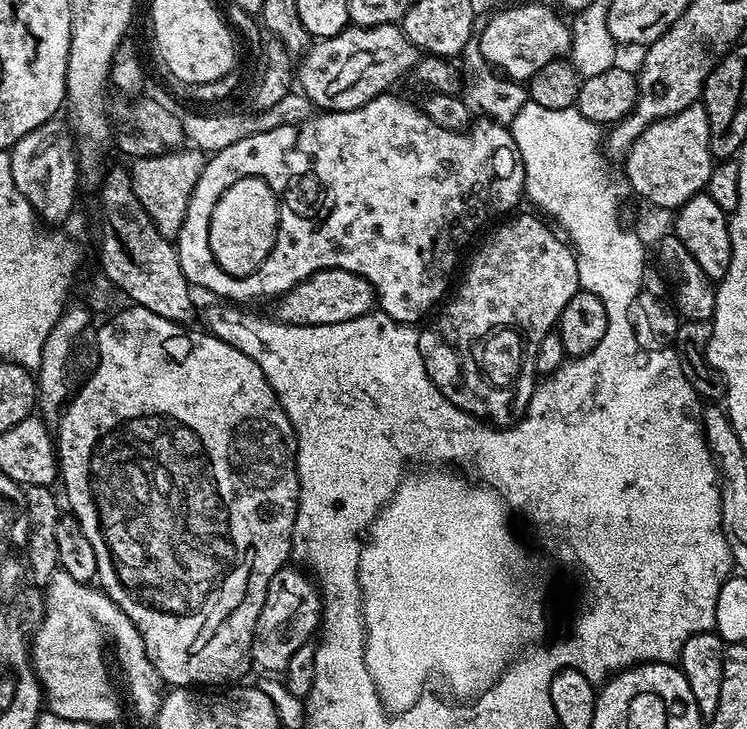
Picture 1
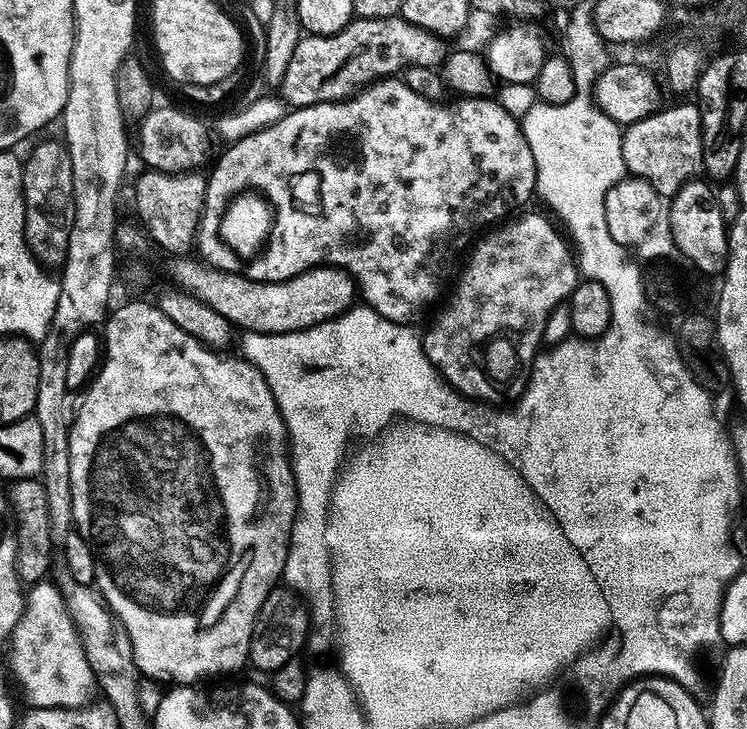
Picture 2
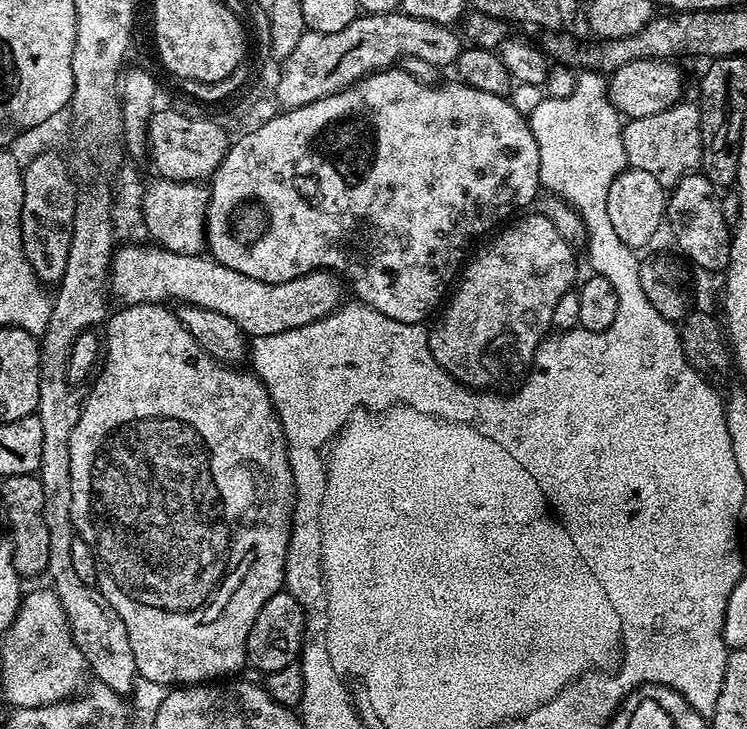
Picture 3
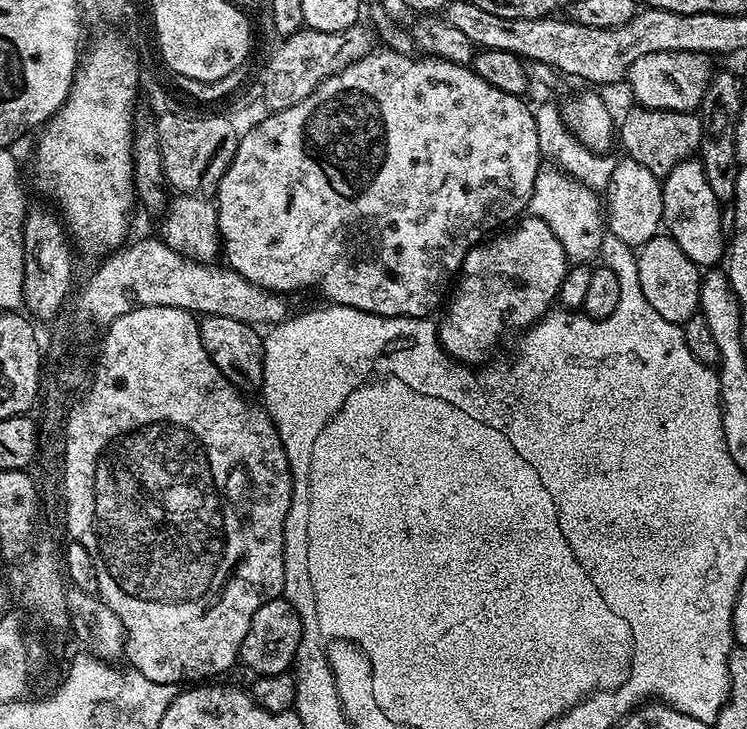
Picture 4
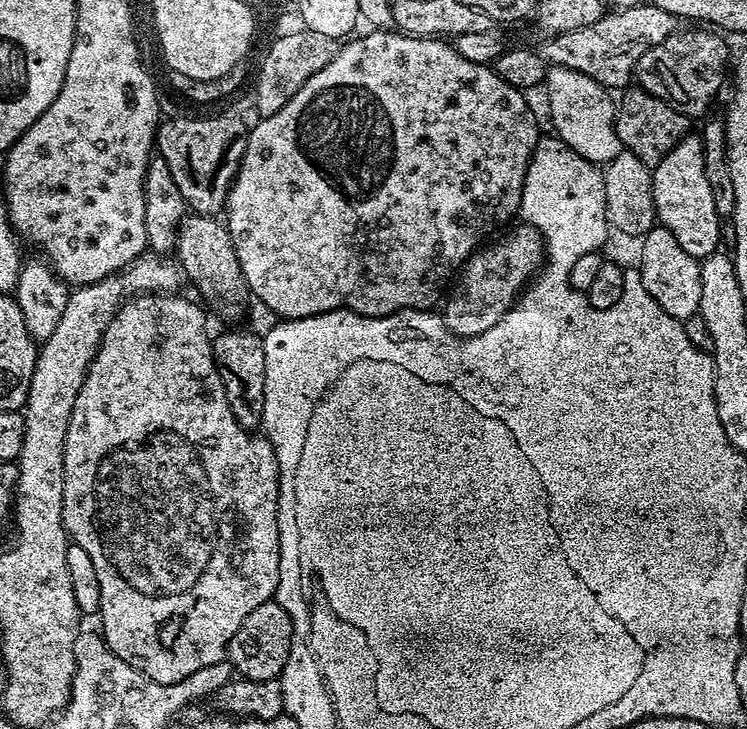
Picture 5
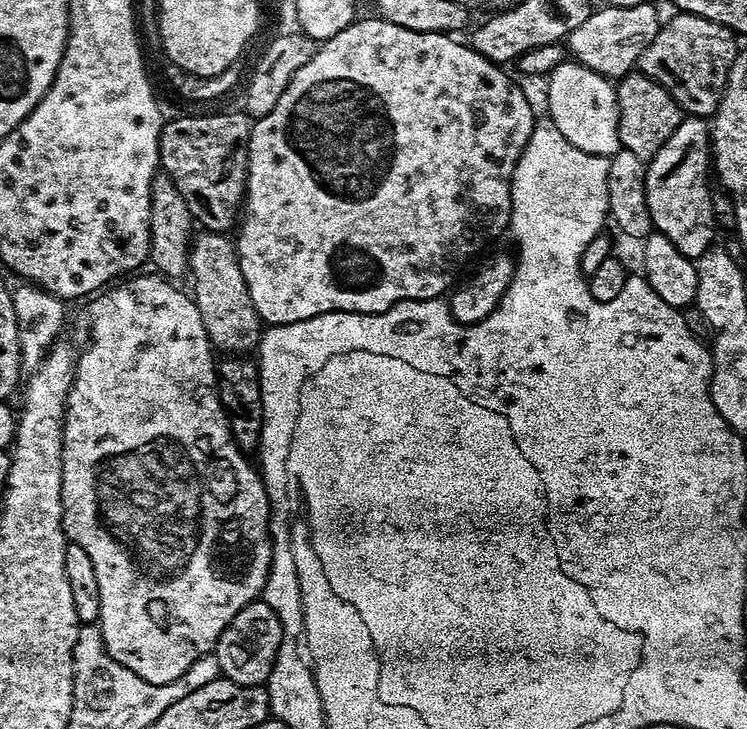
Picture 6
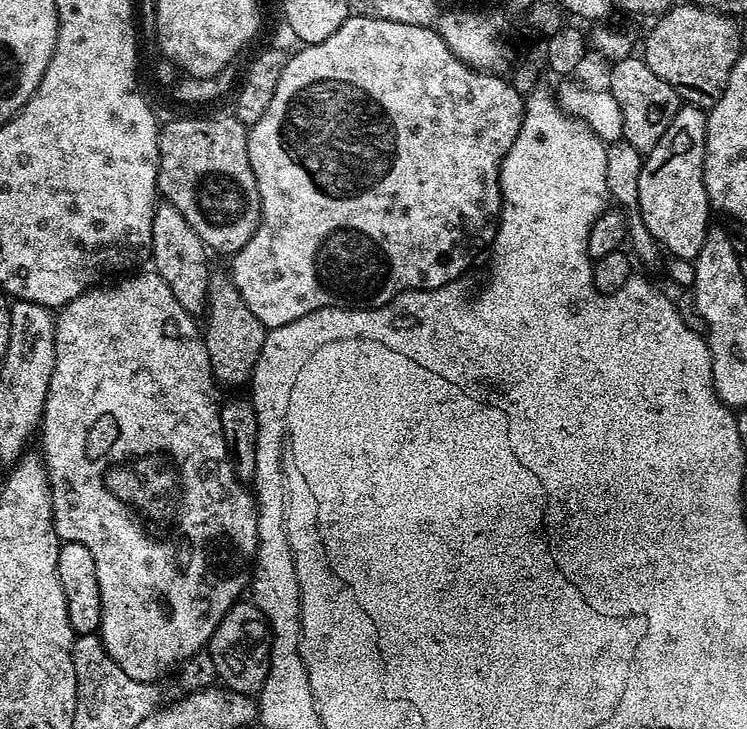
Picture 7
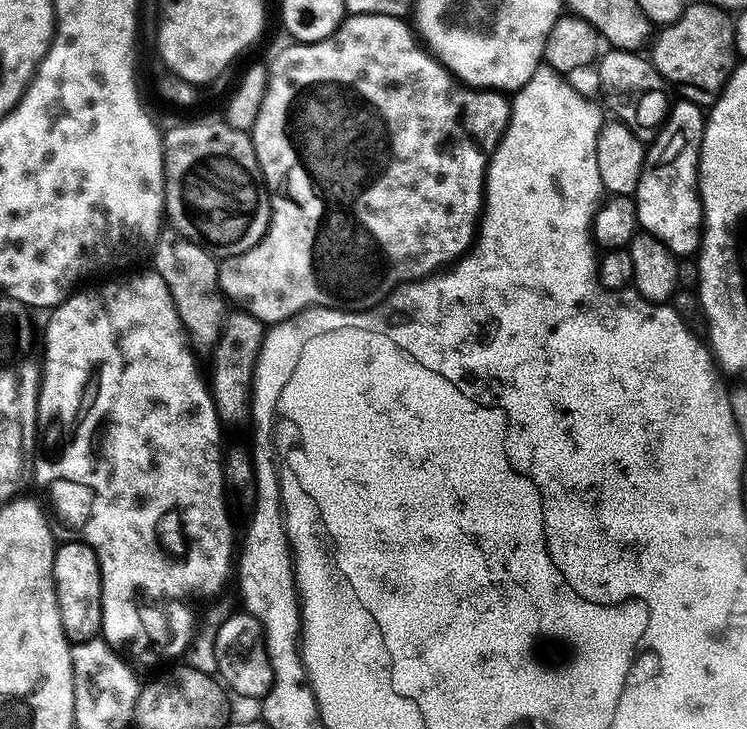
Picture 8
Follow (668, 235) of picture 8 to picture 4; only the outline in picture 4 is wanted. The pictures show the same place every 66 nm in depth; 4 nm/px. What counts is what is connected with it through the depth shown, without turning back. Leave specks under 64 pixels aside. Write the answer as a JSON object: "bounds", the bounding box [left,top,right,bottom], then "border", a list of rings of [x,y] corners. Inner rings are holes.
{"bounds":[661,158,726,270],"border":[[[699,158],[678,162],[678,166],[663,177],[661,194],[662,224],[667,234],[701,269],[708,270],[719,265],[726,256],[726,233],[722,230],[720,217],[722,204],[714,198],[714,190],[710,190],[710,182],[706,182],[706,170]]]}

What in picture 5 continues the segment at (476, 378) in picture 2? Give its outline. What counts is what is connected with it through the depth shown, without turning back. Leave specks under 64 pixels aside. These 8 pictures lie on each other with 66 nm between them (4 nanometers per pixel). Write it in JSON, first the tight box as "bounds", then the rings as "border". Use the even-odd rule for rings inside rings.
{"bounds":[443,222,545,336],"border":[[[525,222],[518,224],[513,232],[505,231],[501,240],[493,239],[485,243],[468,257],[467,264],[451,289],[452,297],[450,292],[443,301],[444,324],[456,336],[477,336],[490,330],[494,322],[501,320],[511,310],[519,300],[520,293],[544,264],[545,244],[540,232]]]}

